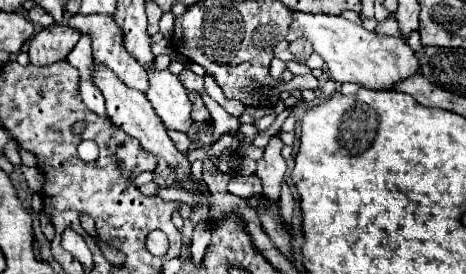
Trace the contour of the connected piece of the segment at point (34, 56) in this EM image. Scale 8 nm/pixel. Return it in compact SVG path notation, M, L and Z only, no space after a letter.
M60 24L48 26L42 32L38 32L28 46L30 64L50 66L54 62L66 60L66 56L72 52L78 40L80 40L80 32L74 32L72 28Z

